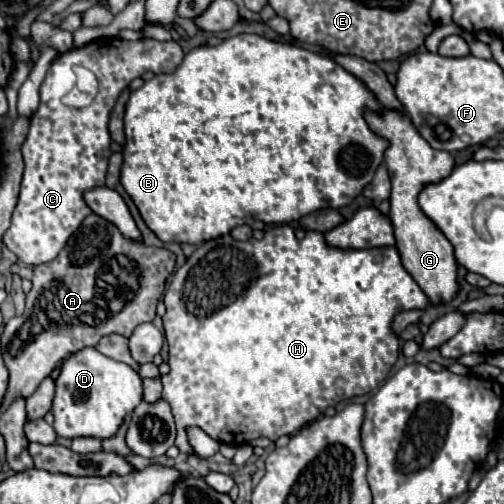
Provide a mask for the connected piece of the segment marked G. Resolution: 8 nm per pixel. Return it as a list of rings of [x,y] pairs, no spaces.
[[[382,107],[382,111],[364,111],[364,119],[376,135],[390,143],[384,151],[384,163],[392,181],[388,217],[394,227],[396,249],[402,257],[402,265],[432,303],[450,301],[458,291],[458,263],[454,259],[454,249],[452,243],[436,229],[436,225],[420,211],[418,193],[426,183],[436,183],[448,177],[454,169],[454,157],[448,151],[432,149],[416,131],[410,117],[400,109]]]

